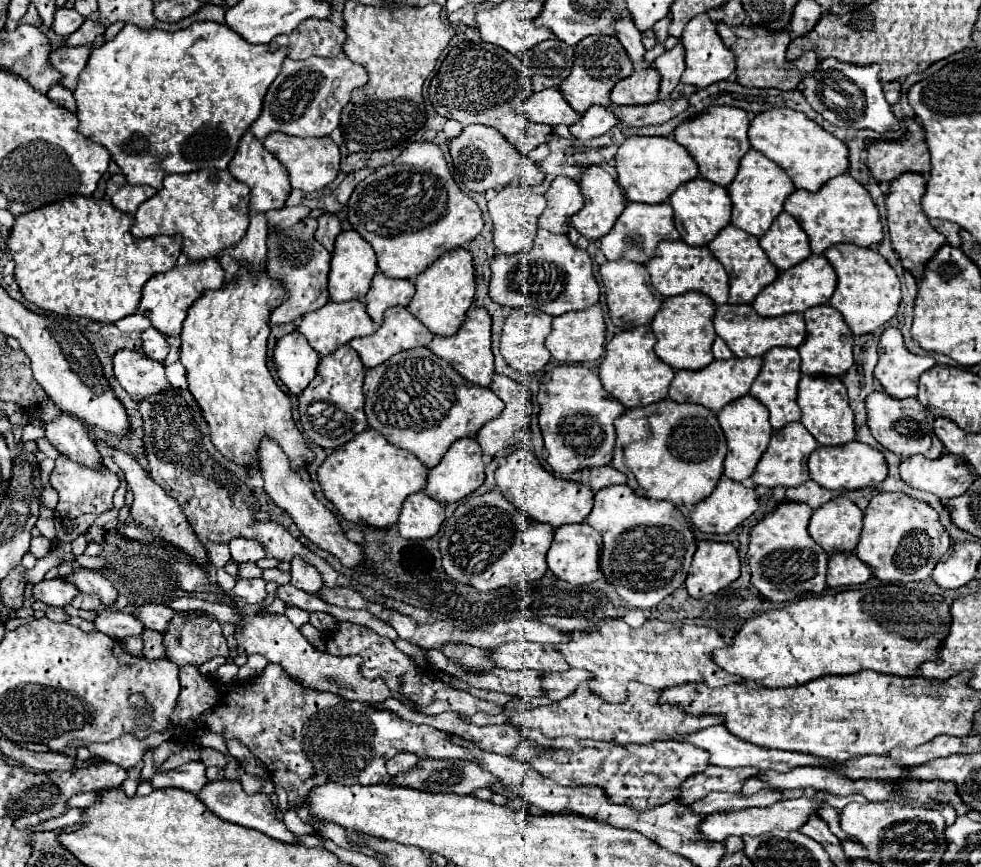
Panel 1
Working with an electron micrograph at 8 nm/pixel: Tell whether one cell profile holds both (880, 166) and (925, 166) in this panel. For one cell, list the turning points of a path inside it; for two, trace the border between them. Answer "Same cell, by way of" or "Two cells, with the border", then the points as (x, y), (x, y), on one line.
Same cell, by way of (879, 165)

